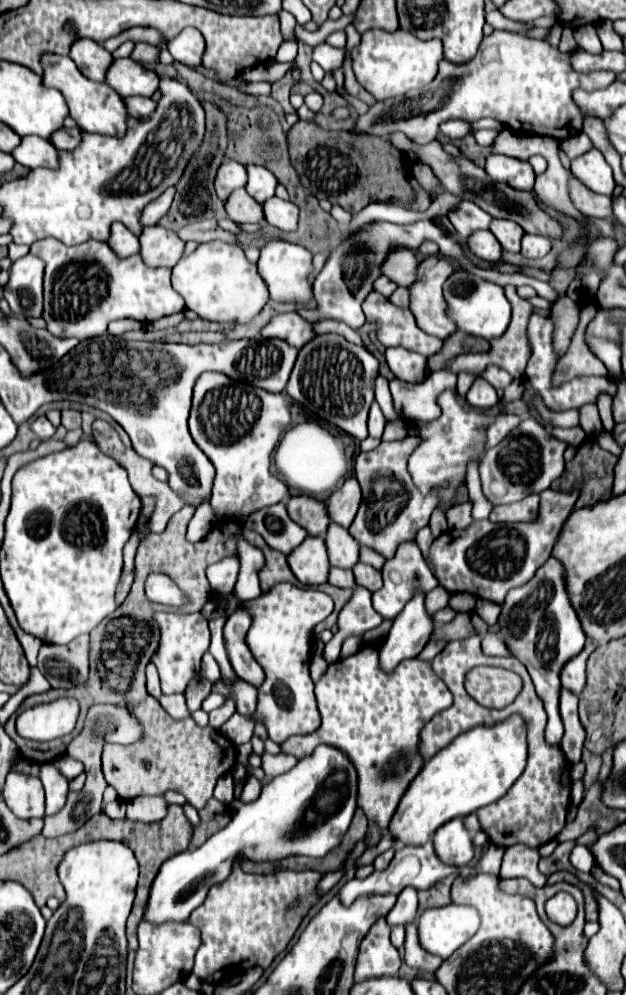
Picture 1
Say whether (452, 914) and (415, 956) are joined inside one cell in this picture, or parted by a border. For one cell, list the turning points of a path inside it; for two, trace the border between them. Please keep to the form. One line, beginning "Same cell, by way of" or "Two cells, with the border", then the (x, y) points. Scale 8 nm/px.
Two cells, with the border (416, 922), (418, 929), (418, 940), (419, 943), (422, 945), (422, 948), (426, 949), (426, 952), (429, 952), (430, 954), (443, 958), (443, 960)

